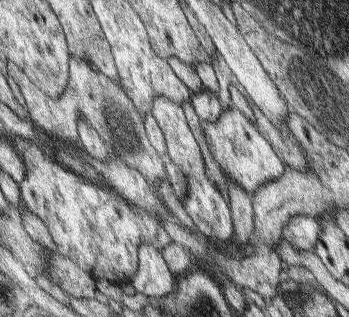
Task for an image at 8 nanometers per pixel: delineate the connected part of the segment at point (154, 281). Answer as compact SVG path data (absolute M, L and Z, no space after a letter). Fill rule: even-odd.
M143 245L138 249L138 268L140 270L131 280L136 291L147 297L164 298L176 290L176 276L154 245Z

